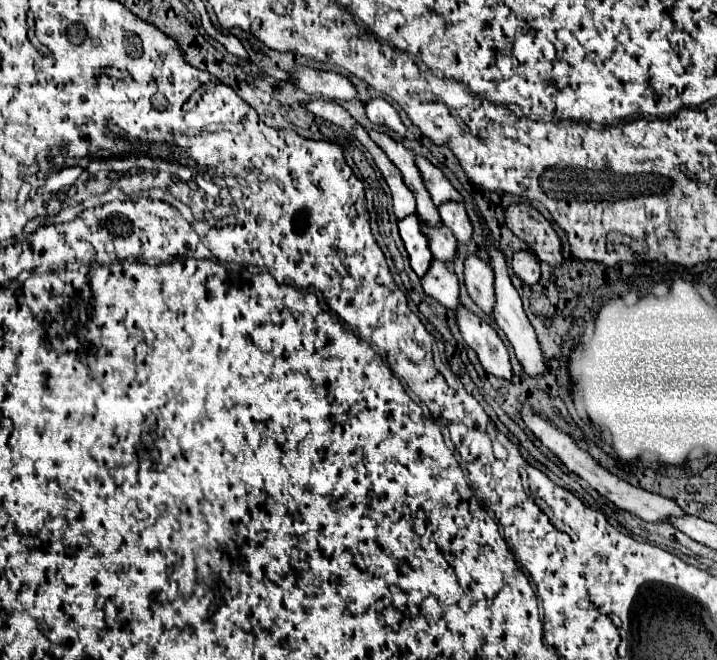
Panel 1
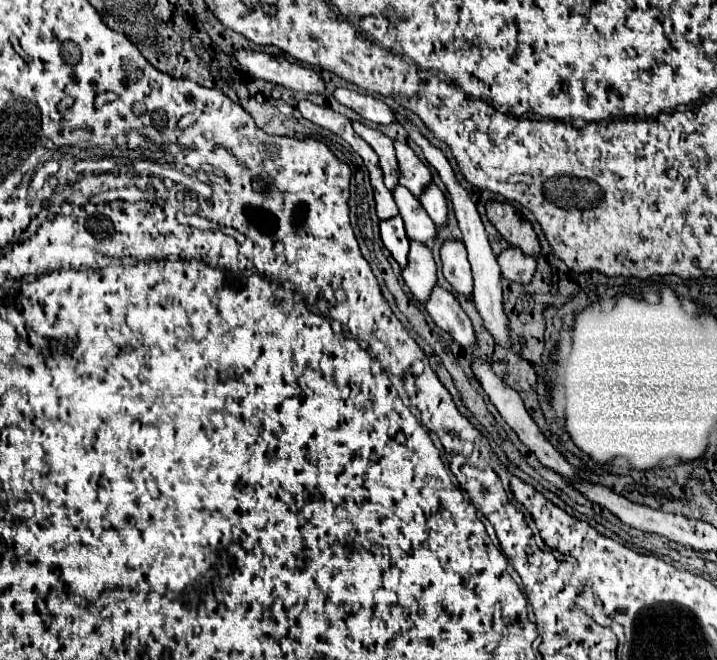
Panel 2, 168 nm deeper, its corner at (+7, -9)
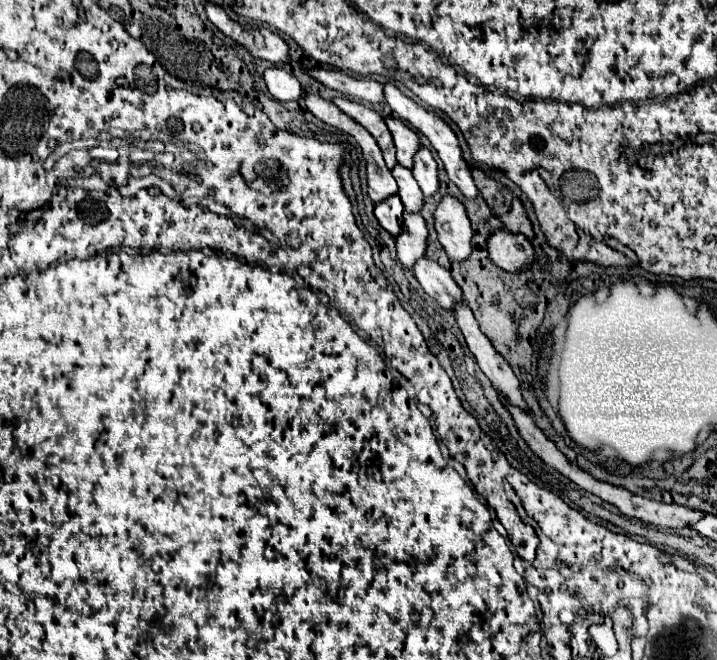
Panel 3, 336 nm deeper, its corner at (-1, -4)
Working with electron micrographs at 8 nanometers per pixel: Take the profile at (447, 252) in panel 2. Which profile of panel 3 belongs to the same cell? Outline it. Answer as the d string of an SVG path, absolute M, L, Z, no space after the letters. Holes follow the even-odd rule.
M446 194L434 210L434 230L438 242L450 256L450 260L462 262L472 252L472 228L466 214L466 206L456 196Z

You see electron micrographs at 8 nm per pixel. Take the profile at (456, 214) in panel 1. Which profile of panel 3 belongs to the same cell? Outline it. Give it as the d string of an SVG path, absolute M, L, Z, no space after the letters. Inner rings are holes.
M420 146L414 156L412 176L418 182L424 196L432 196L434 192L438 192L438 166L426 146Z

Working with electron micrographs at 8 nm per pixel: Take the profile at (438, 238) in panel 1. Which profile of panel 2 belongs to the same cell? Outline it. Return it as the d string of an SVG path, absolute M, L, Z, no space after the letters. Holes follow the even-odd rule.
M402 185L394 189L394 201L400 209L400 217L404 219L404 227L408 233L408 239L418 241L422 245L432 245L436 239L436 225L424 213L424 207L420 207L420 201L408 193Z

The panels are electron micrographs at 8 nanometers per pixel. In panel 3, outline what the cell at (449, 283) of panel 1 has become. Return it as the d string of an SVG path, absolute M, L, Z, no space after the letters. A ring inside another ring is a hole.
M404 210L404 226L402 226L402 232L394 236L394 242L396 242L398 260L406 268L412 268L412 260L416 260L416 256L426 254L426 236L428 236L428 230L426 230L424 218L418 212Z

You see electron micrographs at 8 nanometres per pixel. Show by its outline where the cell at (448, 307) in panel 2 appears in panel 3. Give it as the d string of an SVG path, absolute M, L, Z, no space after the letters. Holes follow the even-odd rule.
M422 256L414 262L412 272L420 282L422 290L432 296L444 310L452 310L452 302L464 300L460 294L460 286L452 280L450 272L436 264L434 260Z

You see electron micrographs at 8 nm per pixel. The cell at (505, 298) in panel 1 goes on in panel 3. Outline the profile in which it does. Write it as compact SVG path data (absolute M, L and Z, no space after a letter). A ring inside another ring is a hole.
M384 84L384 98L386 98L386 104L388 104L402 120L410 122L418 132L422 132L422 134L430 140L430 144L432 144L434 150L438 152L440 160L444 162L450 180L460 188L460 192L462 192L466 198L476 198L476 196L478 196L478 190L476 190L474 180L472 180L472 176L470 176L470 168L468 168L468 164L466 164L464 158L462 158L462 150L460 150L460 144L458 144L458 138L456 138L454 130L452 130L436 112L426 110L424 106L416 104L416 102L410 100L408 96L404 96L394 84Z

